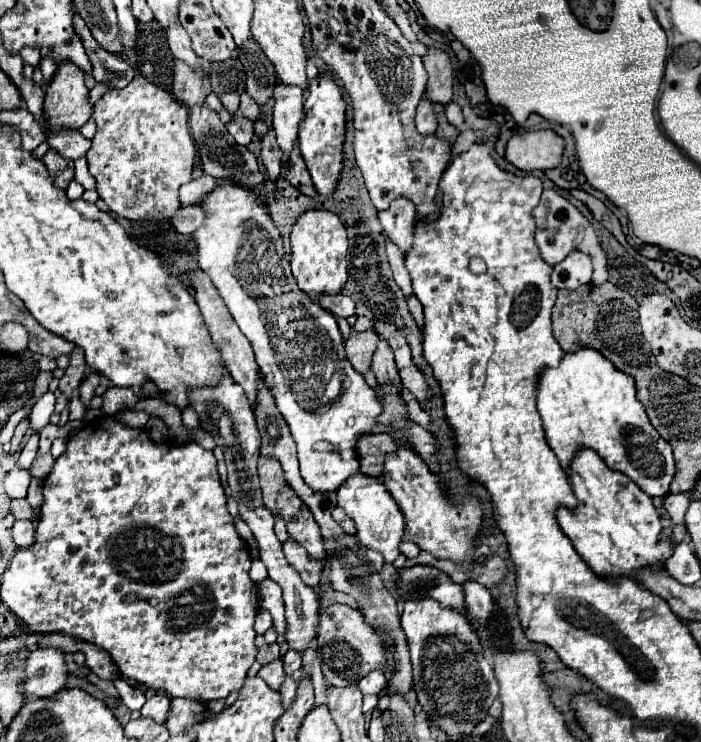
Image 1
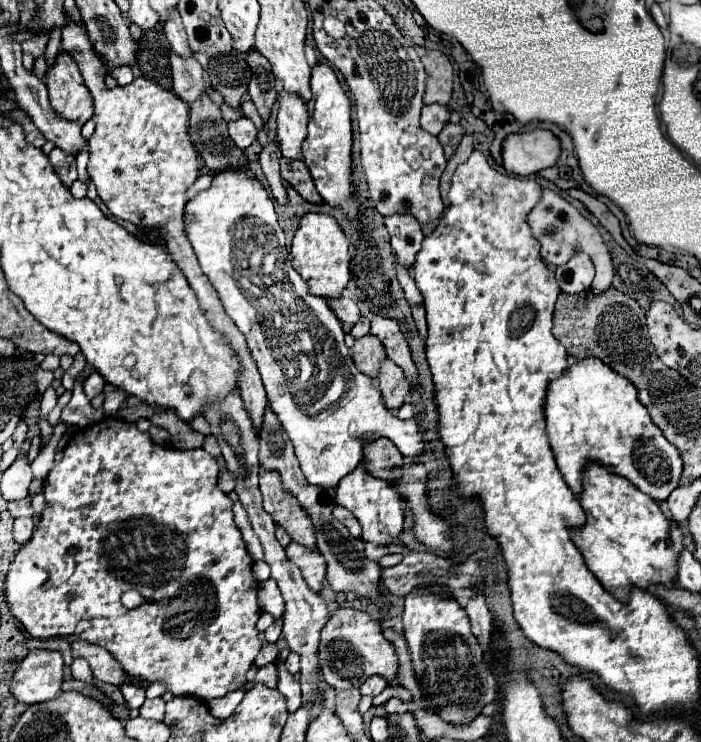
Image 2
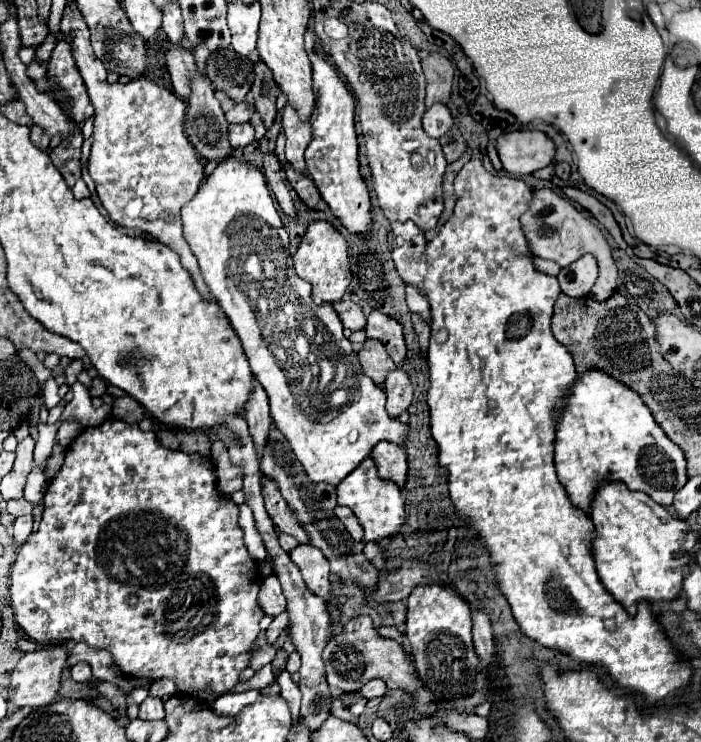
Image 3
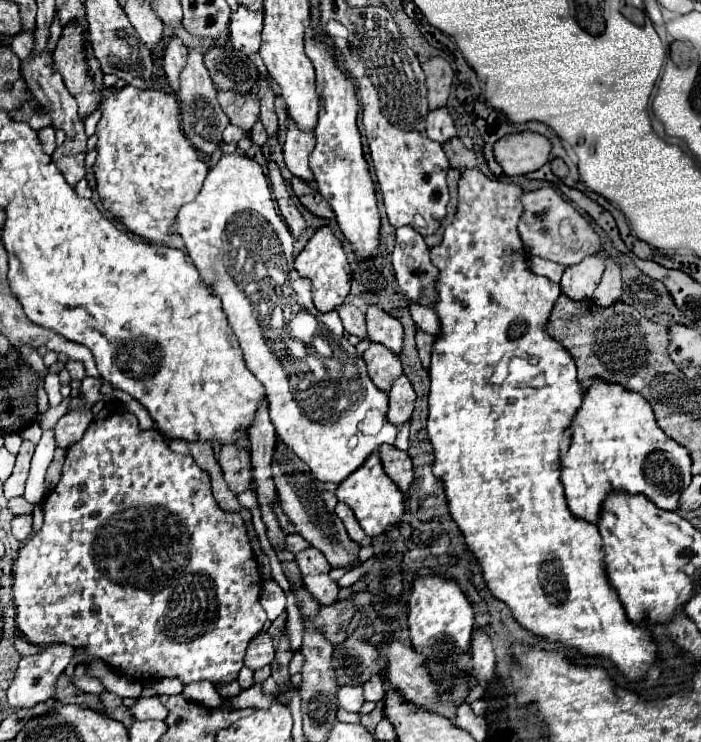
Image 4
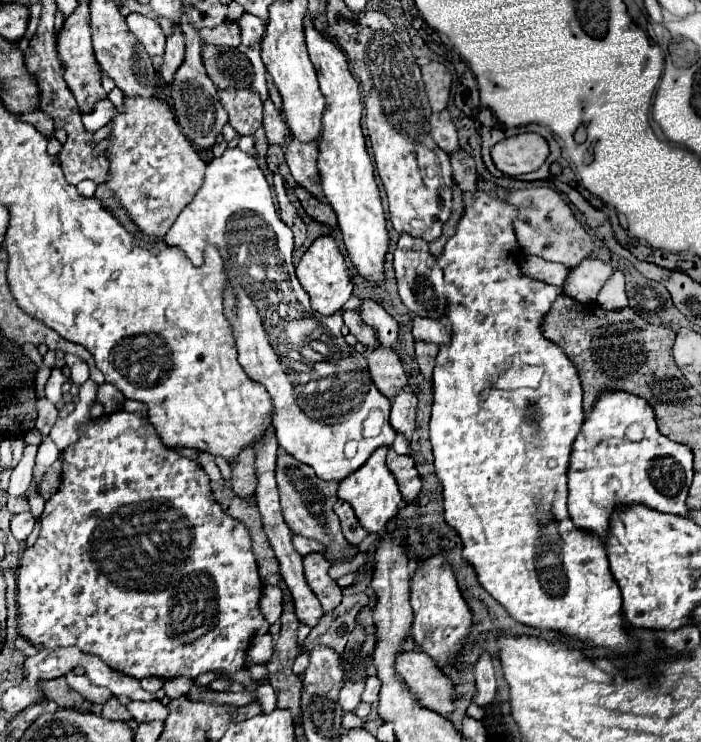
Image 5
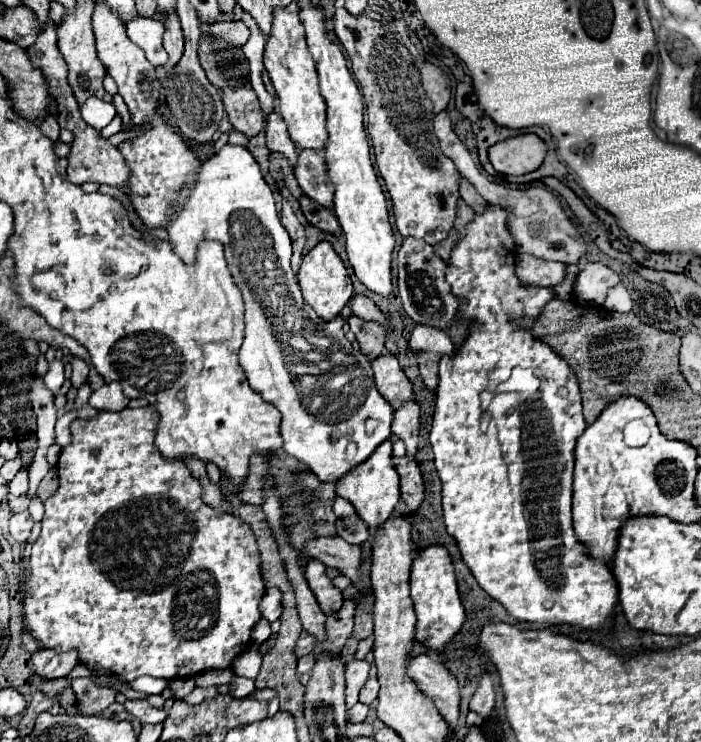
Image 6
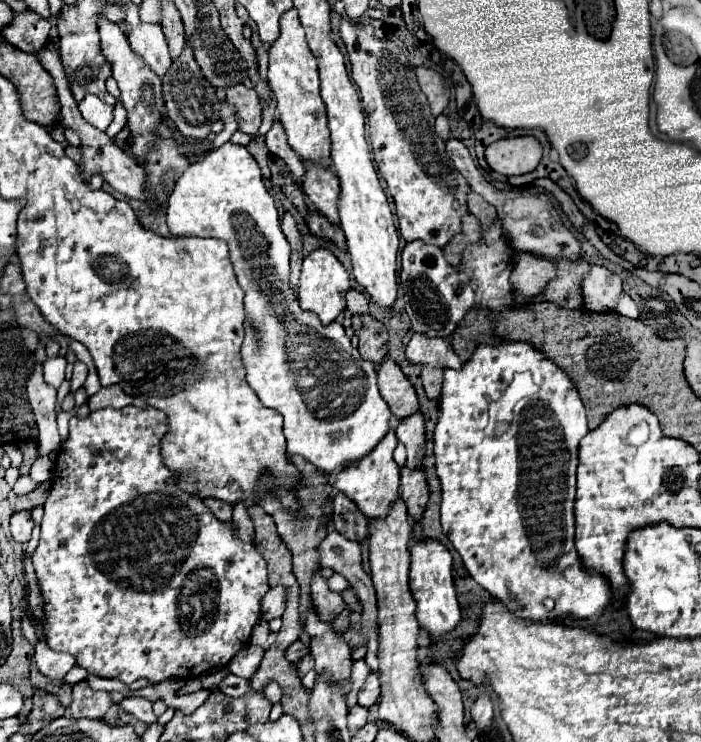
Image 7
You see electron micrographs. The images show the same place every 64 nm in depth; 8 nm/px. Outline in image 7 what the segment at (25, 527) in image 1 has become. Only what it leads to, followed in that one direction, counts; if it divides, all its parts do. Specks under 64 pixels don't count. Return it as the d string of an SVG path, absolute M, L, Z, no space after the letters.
M16 512L10 520L10 530L12 530L12 538L16 542L22 542L26 544L30 540L30 534L32 534L32 528L34 528L34 520L30 516L30 512Z

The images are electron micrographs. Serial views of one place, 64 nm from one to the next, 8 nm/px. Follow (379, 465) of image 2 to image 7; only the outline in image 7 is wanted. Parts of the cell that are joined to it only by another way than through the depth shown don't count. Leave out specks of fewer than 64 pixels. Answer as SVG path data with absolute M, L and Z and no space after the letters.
M406 466L402 468L402 482L400 482L400 498L408 504L408 514L414 520L420 520L424 510L426 510L426 502L428 502L430 490L428 490L428 482L422 470L408 470Z

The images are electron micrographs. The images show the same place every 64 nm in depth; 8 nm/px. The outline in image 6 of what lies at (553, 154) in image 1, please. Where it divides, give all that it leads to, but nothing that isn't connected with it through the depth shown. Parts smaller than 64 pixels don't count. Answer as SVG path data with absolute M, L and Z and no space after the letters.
M520 134L494 144L488 150L488 160L498 174L528 174L534 172L546 156L546 144L536 134Z

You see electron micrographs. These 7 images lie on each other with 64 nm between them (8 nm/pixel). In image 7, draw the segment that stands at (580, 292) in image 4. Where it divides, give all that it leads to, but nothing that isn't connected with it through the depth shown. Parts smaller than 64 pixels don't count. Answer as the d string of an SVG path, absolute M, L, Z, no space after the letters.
M592 266L582 284L584 308L590 312L616 312L616 302L622 296L622 278L604 266Z

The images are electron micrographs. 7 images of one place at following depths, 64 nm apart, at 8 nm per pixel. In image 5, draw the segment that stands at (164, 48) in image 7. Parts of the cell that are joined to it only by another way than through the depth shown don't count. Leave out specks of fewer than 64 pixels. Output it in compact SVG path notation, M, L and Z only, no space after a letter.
M130 14L126 18L126 24L130 32L138 38L138 42L146 48L150 58L162 58L164 56L164 32L156 20L148 20L142 14Z

